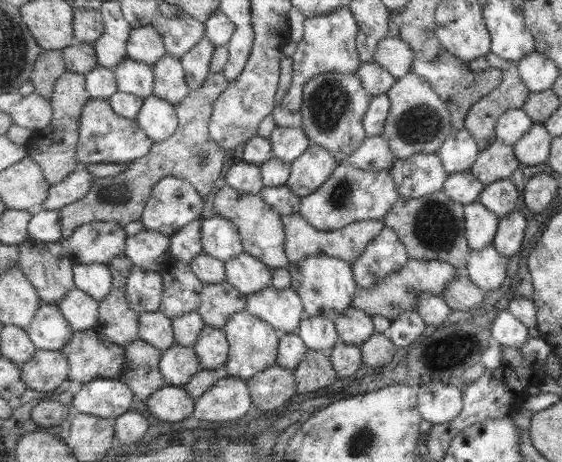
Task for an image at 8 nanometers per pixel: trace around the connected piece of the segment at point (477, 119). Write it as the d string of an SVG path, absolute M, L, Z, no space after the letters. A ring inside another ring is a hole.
M489 52L483 57L471 60L468 62L468 65L475 72L484 72L489 68L495 68L498 69L502 75L499 85L493 88L487 96L481 101L478 101L470 109L466 119L466 128L473 134L473 137L476 137L477 143L480 145L480 151L483 152L492 144L492 141L496 139L496 120L499 119L503 112L507 112L508 109L519 109L527 99L529 91L524 82L520 80L516 62L507 61L505 58L497 57L497 54Z

